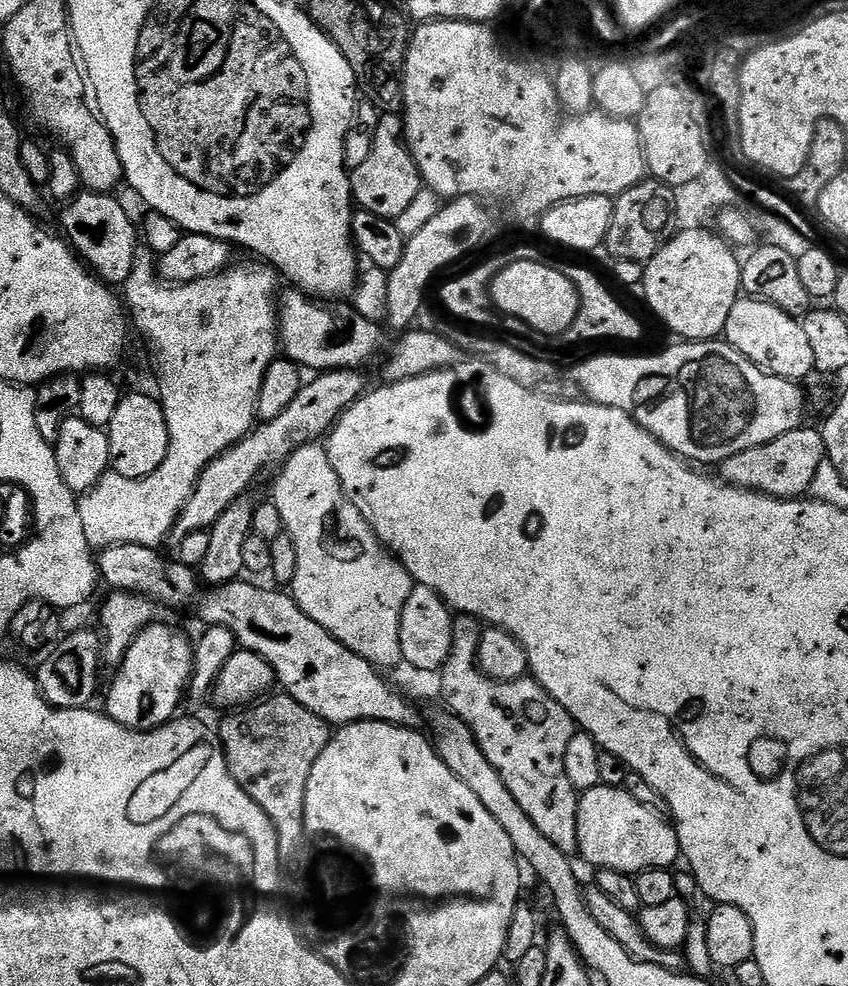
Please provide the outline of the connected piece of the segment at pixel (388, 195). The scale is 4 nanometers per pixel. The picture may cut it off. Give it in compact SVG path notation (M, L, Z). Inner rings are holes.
M381 115L378 126L372 132L370 155L362 166L351 169L350 179L353 201L365 212L395 220L402 210L406 210L406 206L410 206L410 201L422 187L422 181L416 160L405 141L404 122L399 115Z

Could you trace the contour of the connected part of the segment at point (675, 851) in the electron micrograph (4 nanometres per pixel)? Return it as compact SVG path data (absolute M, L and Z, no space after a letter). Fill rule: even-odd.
M601 783L597 788L586 790L580 796L578 842L578 856L586 863L593 864L593 869L596 870L635 874L647 868L671 869L672 863L681 859L680 839L676 837L675 827L664 816L646 810L646 806L642 806L642 802L638 802L624 788L608 788Z

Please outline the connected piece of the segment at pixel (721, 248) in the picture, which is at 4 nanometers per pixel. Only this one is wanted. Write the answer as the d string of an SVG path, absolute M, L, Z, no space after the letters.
M707 227L686 228L677 231L676 235L654 254L654 258L647 261L642 290L652 307L652 312L672 332L677 332L677 337L688 342L698 340L715 340L723 333L726 318L730 318L730 310L734 310L734 302L741 299L740 269L741 257L736 257L733 245L717 234L708 232Z

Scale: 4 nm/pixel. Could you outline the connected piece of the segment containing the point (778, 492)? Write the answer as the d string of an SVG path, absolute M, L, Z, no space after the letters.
M801 426L782 434L782 438L774 438L774 442L766 442L762 446L750 446L750 450L742 450L742 454L734 454L719 465L718 472L727 483L737 484L740 488L752 488L767 496L777 496L783 500L795 500L811 493L814 474L818 466L826 459L824 450L824 433L819 427Z

